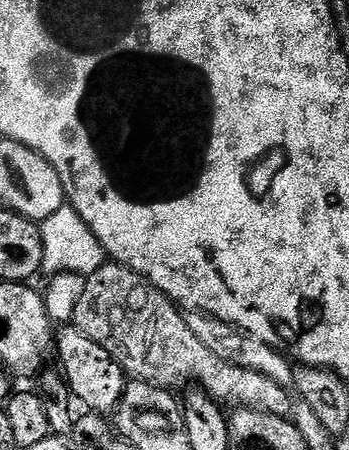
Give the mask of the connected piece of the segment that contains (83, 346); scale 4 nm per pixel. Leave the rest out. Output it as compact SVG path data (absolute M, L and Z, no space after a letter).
M65 323L56 330L55 353L61 356L59 369L65 376L72 396L78 402L81 400L86 410L109 415L117 409L124 397L127 374L99 343L95 343L91 336L85 335L74 323Z

